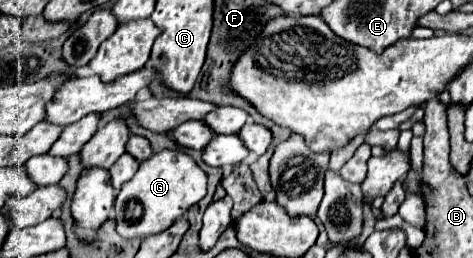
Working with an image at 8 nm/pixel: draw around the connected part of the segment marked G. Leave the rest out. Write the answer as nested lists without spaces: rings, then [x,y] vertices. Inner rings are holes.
[[[162,150],[144,160],[134,178],[124,184],[116,196],[116,232],[124,240],[148,238],[172,226],[190,206],[206,194],[206,174],[198,164],[180,150]]]

